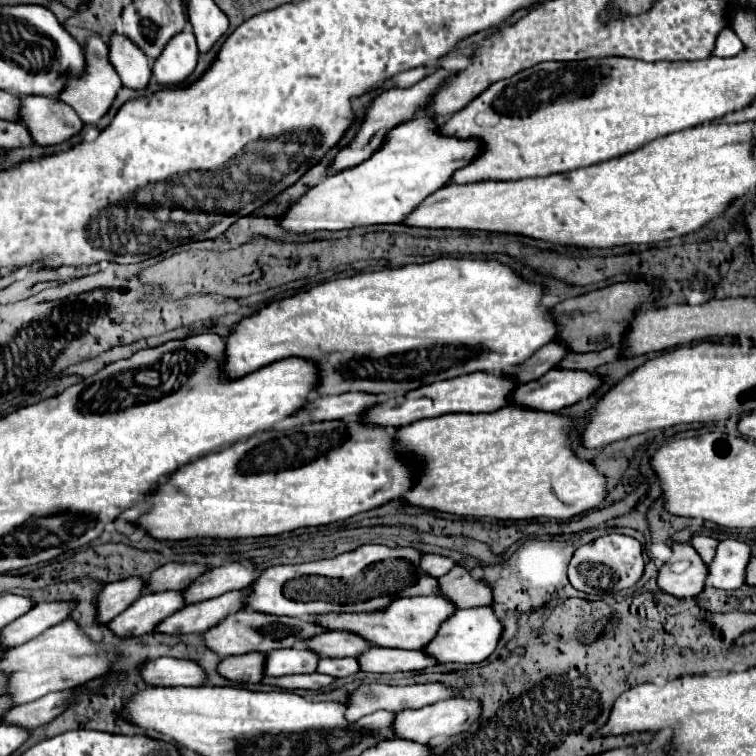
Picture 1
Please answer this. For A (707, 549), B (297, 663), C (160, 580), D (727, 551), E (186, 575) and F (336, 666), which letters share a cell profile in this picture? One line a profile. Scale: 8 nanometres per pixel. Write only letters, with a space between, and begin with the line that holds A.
A
B
C E
D
F

